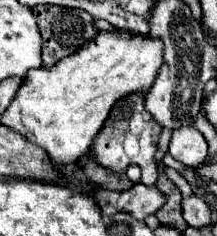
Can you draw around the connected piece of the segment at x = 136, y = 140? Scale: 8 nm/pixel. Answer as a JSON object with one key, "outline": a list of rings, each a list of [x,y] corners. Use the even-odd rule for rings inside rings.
{"outline":[[[131,94],[129,98],[123,98],[123,102],[117,102],[117,106],[113,106],[111,116],[107,118],[101,134],[95,138],[95,142],[91,146],[91,152],[95,154],[95,160],[101,166],[111,168],[115,172],[125,172],[125,168],[129,164],[139,164],[143,170],[143,184],[155,186],[157,164],[153,160],[153,154],[157,152],[159,134],[161,134],[161,126],[157,126],[157,122],[151,120],[149,112],[145,110],[143,96]]]}

